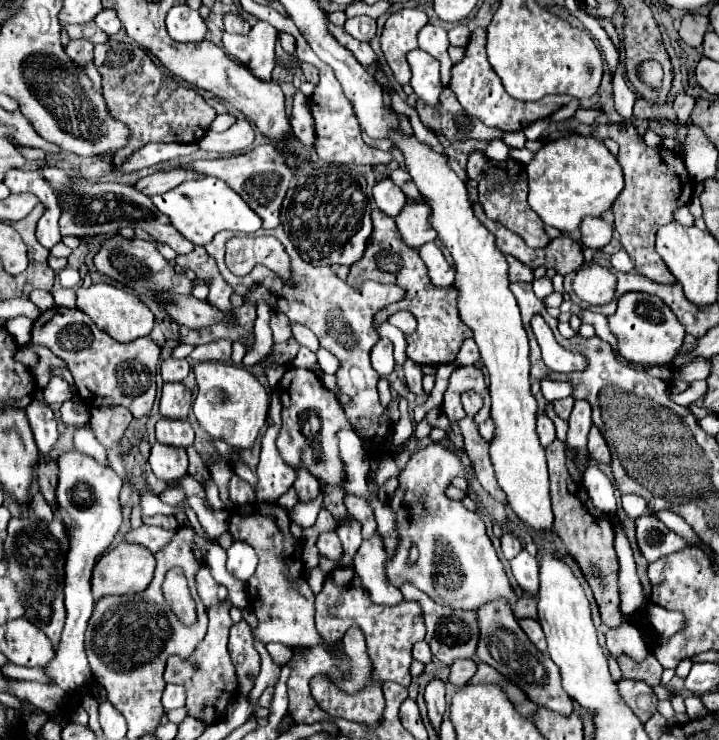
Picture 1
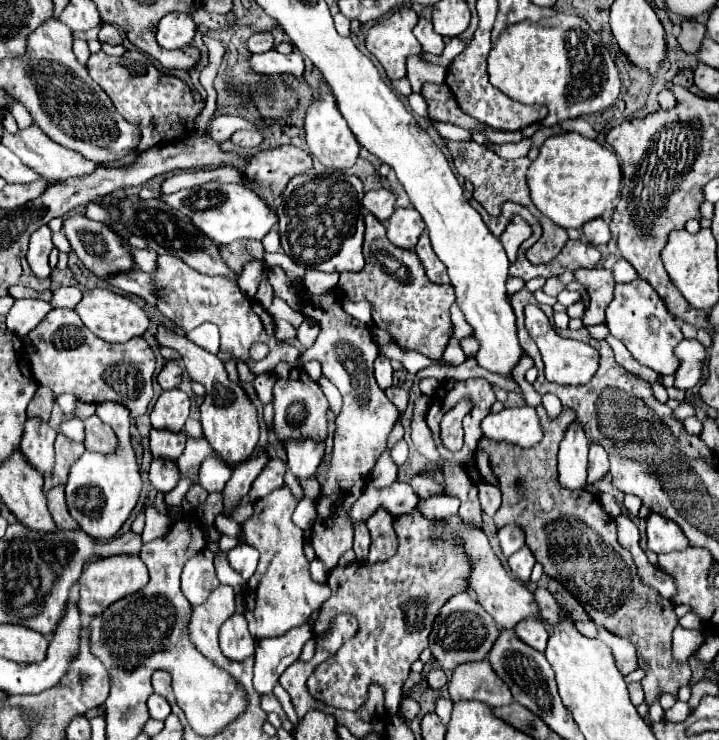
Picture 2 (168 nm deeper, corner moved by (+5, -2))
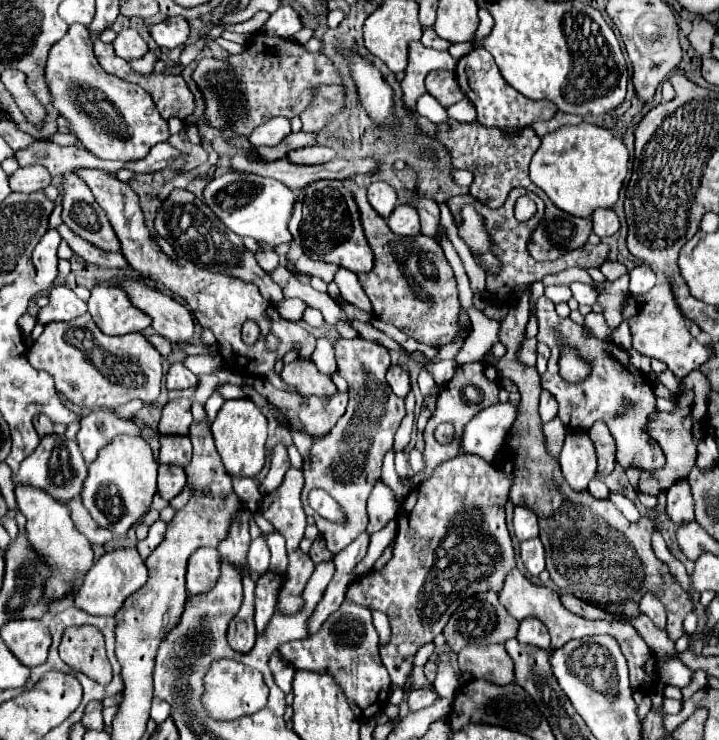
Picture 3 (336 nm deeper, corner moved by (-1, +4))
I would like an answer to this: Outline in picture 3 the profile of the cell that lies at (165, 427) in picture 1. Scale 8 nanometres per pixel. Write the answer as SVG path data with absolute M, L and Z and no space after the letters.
M161 436L159 462L185 468L191 462L191 440L189 438L163 438Z

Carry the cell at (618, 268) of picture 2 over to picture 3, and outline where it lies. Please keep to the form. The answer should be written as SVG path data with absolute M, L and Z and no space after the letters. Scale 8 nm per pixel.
M645 264L635 266L633 270L629 270L629 276L631 276L629 290L631 290L631 294L639 294L639 296L647 294L655 286L655 282L657 282L655 272L649 266L645 266Z

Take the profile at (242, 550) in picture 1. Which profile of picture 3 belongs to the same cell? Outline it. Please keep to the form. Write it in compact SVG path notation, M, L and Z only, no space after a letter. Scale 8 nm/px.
M259 536L257 540L253 540L253 542L251 542L247 562L249 562L249 566L251 566L251 570L253 570L253 572L265 574L265 572L269 570L269 558L271 558L269 546L267 546L265 538L263 538L263 536Z

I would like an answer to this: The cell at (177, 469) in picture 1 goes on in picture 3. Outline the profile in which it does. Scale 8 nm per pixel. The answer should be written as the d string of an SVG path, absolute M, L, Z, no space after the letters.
M159 466L159 496L163 500L173 500L187 484L185 470L179 470L179 466Z

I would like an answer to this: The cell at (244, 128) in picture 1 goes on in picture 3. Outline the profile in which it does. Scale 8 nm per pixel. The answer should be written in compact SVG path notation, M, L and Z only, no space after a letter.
M273 118L271 122L259 126L255 134L249 136L253 146L277 146L283 138L291 134L291 124L287 118Z

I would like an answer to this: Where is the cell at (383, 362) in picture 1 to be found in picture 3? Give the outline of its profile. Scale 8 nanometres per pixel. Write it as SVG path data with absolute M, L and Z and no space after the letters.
M391 366L387 372L387 382L391 386L391 390L395 392L395 396L405 398L411 390L411 382L409 382L409 372L405 372L401 366Z

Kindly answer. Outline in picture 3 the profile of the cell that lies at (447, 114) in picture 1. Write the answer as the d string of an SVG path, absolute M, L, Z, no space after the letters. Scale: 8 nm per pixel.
M433 70L425 78L427 92L441 102L443 108L449 108L451 104L459 102L463 98L463 92L459 90L457 76L449 70Z

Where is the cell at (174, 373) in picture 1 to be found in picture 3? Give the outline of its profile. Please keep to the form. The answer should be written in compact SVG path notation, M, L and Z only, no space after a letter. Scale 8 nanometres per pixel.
M173 364L167 372L167 390L185 390L185 388L195 388L197 386L197 376L189 372L183 364Z

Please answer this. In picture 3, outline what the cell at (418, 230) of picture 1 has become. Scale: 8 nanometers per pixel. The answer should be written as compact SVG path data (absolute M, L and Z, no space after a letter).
M399 204L387 218L387 224L397 236L415 236L421 232L419 214L407 204Z

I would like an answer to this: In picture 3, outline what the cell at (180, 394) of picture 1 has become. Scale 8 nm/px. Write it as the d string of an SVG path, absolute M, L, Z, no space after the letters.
M187 398L169 400L161 412L159 434L161 436L185 436L185 434L189 434L191 422L193 422L191 400L187 400Z

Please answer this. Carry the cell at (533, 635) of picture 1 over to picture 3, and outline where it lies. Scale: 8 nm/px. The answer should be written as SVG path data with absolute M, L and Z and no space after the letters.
M537 618L521 620L519 632L517 632L517 640L519 640L521 644L537 646L537 648L541 648L541 650L549 650L549 648L551 648L549 632L547 632L547 628L543 626L543 622L539 622Z

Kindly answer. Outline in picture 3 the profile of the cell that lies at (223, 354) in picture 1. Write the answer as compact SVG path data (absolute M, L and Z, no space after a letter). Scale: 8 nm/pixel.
M153 334L153 336L147 336L147 340L159 350L159 354L161 356L167 356L169 352L171 352L171 344L163 338L163 336L159 336L159 334Z

